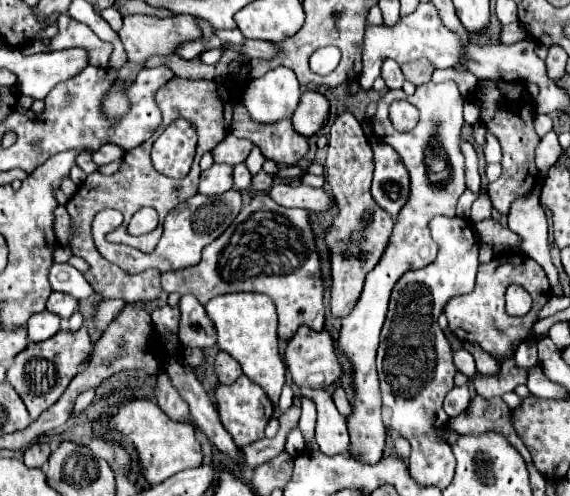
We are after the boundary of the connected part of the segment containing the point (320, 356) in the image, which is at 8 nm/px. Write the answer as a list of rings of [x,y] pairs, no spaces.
[[[301,325],[297,329],[297,333],[293,335],[293,339],[287,343],[285,363],[287,363],[287,369],[291,371],[293,381],[299,387],[305,385],[305,387],[311,387],[311,389],[325,389],[329,385],[335,385],[343,375],[343,367],[337,359],[335,347],[333,347],[333,335],[327,329],[313,331],[307,325]]]

